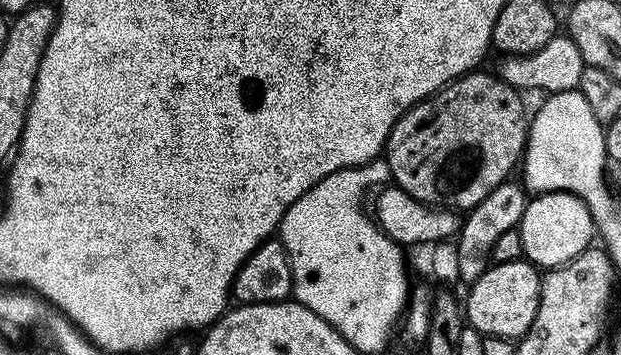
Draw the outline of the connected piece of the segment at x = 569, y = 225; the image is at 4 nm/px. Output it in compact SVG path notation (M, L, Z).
M546 191L534 194L532 198L526 202L519 228L525 250L524 258L528 262L541 269L562 267L594 242L593 218L578 195L566 191Z

